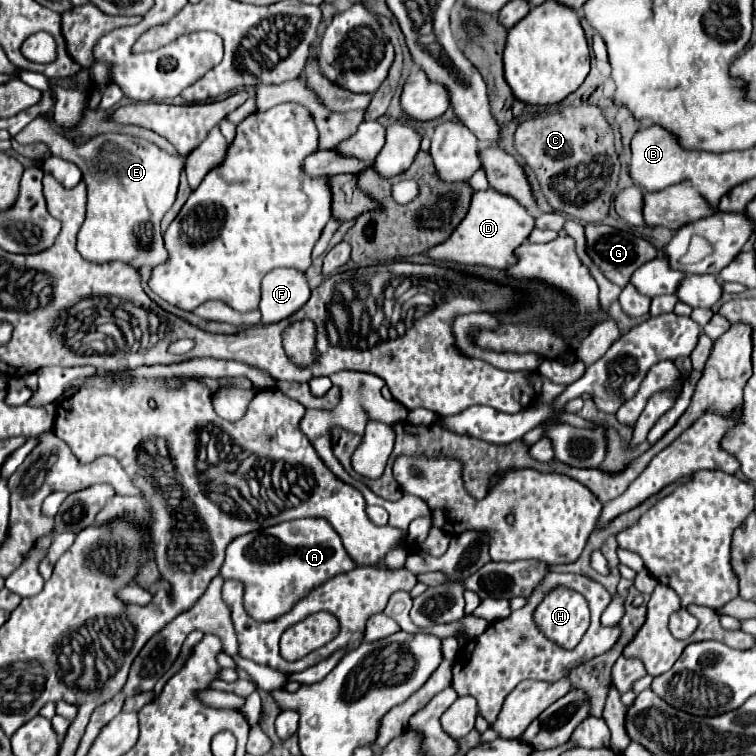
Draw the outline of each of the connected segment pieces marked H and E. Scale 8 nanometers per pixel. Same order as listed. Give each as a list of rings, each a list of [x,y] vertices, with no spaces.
[[[557,587],[535,611],[539,629],[563,649],[573,649],[589,627],[589,607],[583,595]]]
[[[47,113],[37,115],[17,135],[17,143],[45,143],[50,153],[75,163],[81,169],[83,181],[87,183],[87,219],[79,231],[79,253],[83,259],[95,263],[127,261],[135,267],[155,267],[167,257],[159,223],[177,197],[177,185],[183,167],[190,188],[195,190],[211,169],[225,161],[229,147],[225,137],[219,133],[219,127],[209,131],[207,139],[189,155],[189,159],[187,155],[169,155],[155,143],[125,133],[103,133],[85,145],[75,147],[69,139],[55,131],[47,119]]]

